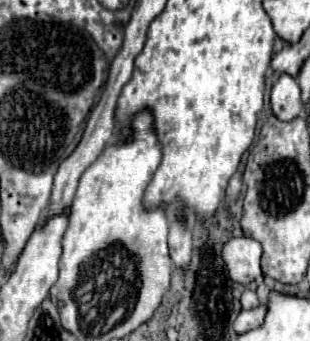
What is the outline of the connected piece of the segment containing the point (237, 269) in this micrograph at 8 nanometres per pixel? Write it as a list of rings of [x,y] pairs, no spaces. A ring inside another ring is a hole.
[[[235,237],[225,243],[223,247],[223,261],[227,267],[229,277],[235,283],[249,285],[261,275],[259,267],[261,259],[261,245],[249,237]]]

